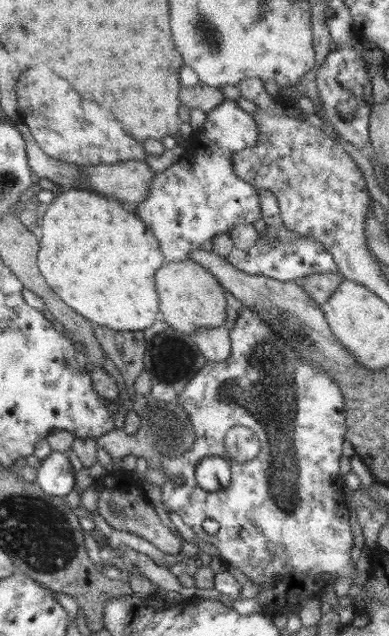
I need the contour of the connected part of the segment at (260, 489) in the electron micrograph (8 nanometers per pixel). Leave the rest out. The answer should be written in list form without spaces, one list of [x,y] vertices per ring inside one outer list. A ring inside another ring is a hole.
[[[244,305],[242,312],[234,322],[234,326],[229,329],[229,336],[231,337],[231,352],[230,357],[223,362],[208,361],[207,365],[202,366],[195,376],[183,387],[180,395],[176,395],[175,401],[184,408],[184,412],[188,413],[190,424],[196,435],[194,443],[192,443],[192,449],[182,453],[182,455],[176,455],[176,457],[162,456],[163,465],[162,473],[168,476],[168,482],[161,485],[162,488],[162,503],[166,507],[177,513],[183,522],[194,531],[197,535],[197,539],[201,541],[211,543],[219,552],[219,559],[227,566],[232,566],[234,569],[239,569],[242,573],[248,575],[248,577],[259,583],[263,590],[257,595],[257,601],[262,606],[260,614],[268,617],[273,617],[281,613],[299,613],[301,607],[309,600],[319,598],[321,591],[325,586],[325,582],[330,579],[336,579],[346,577],[354,581],[356,578],[356,566],[352,563],[352,547],[354,541],[352,540],[352,529],[350,528],[350,512],[347,507],[347,503],[344,497],[345,483],[340,476],[340,458],[343,455],[343,449],[345,448],[347,434],[347,415],[345,413],[346,407],[342,392],[338,387],[335,379],[328,375],[327,371],[322,371],[313,365],[313,363],[304,363],[303,359],[299,358],[299,355],[291,346],[280,337],[260,316],[257,311],[253,311],[251,307]],[[236,425],[242,425],[248,427],[254,431],[254,434],[260,441],[260,452],[255,459],[246,463],[233,464],[231,471],[231,479],[228,487],[219,490],[218,492],[208,492],[198,487],[196,484],[196,468],[195,465],[200,463],[204,457],[220,457],[225,460],[229,460],[224,449],[224,436],[228,430]],[[206,519],[212,519],[212,521],[218,521],[220,528],[216,535],[208,534],[203,528],[202,523]]]

